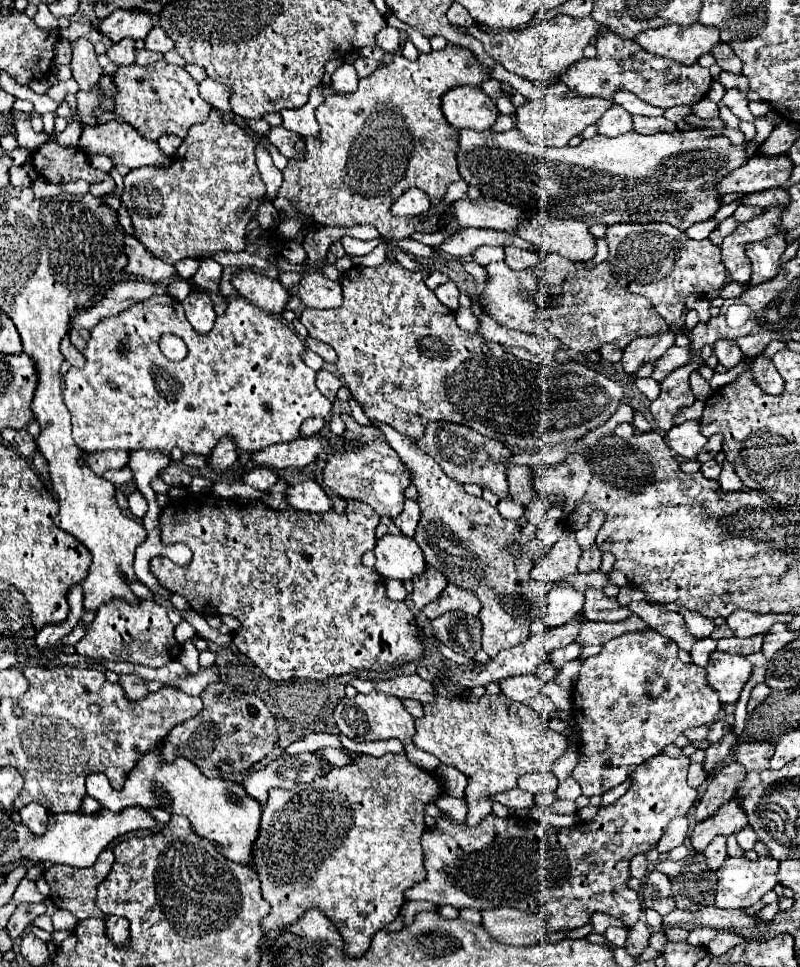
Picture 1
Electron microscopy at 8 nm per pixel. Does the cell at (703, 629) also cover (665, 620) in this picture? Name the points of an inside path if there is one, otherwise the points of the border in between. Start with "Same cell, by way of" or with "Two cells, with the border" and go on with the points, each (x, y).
Two cells, with the border (649, 603), (653, 607), (660, 607), (661, 609), (667, 609), (667, 611), (680, 613), (684, 617), (691, 635), (698, 642)

